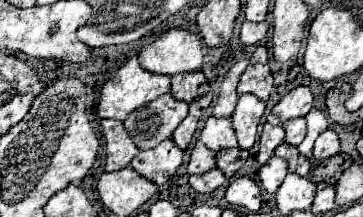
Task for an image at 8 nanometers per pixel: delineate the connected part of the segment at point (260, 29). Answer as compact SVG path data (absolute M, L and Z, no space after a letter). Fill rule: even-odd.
M243 22L241 24L241 32L239 32L239 40L243 42L243 44L247 44L247 46L251 46L251 44L259 44L261 40L265 40L265 36L267 36L267 28L269 28L269 24L267 22L257 22L257 24L253 24L253 22Z

